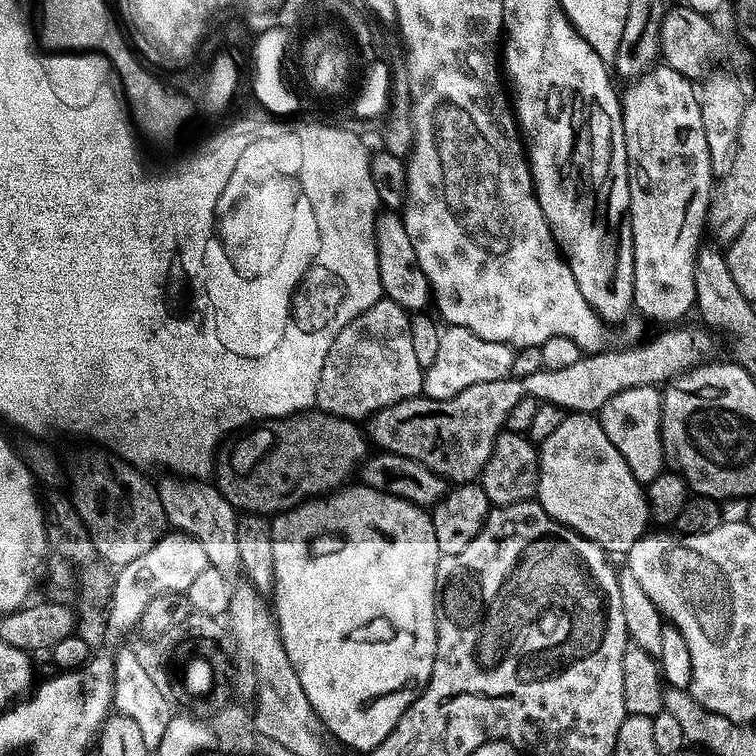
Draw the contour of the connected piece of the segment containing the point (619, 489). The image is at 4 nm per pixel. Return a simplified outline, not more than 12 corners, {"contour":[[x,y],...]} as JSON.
{"contour":[[590,412],[538,444],[539,504],[605,553],[649,531],[645,489]]}

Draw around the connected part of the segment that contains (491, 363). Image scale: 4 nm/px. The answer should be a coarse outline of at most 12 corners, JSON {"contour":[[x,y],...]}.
{"contour":[[457,324],[440,333],[423,395],[502,380],[516,355]]}

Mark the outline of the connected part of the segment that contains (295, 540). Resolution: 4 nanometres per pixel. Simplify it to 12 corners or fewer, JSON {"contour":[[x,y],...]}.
{"contour":[[345,486],[271,521],[284,649],[370,754],[427,688],[431,515]]}

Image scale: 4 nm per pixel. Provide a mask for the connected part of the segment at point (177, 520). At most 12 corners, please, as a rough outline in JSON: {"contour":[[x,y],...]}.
{"contour":[[196,478],[158,484],[165,521],[202,542],[209,565],[241,571],[237,509]]}

